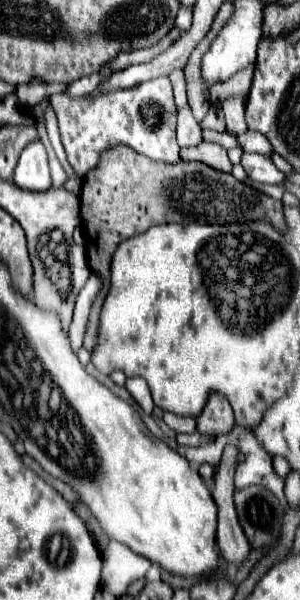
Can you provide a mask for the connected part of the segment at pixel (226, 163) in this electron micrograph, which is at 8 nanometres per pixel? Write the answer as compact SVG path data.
M200 142L198 146L190 146L190 148L182 148L180 150L180 158L184 160L198 160L204 164L210 164L212 168L218 168L222 172L232 172L232 162L228 160L226 150L220 144L214 142Z

